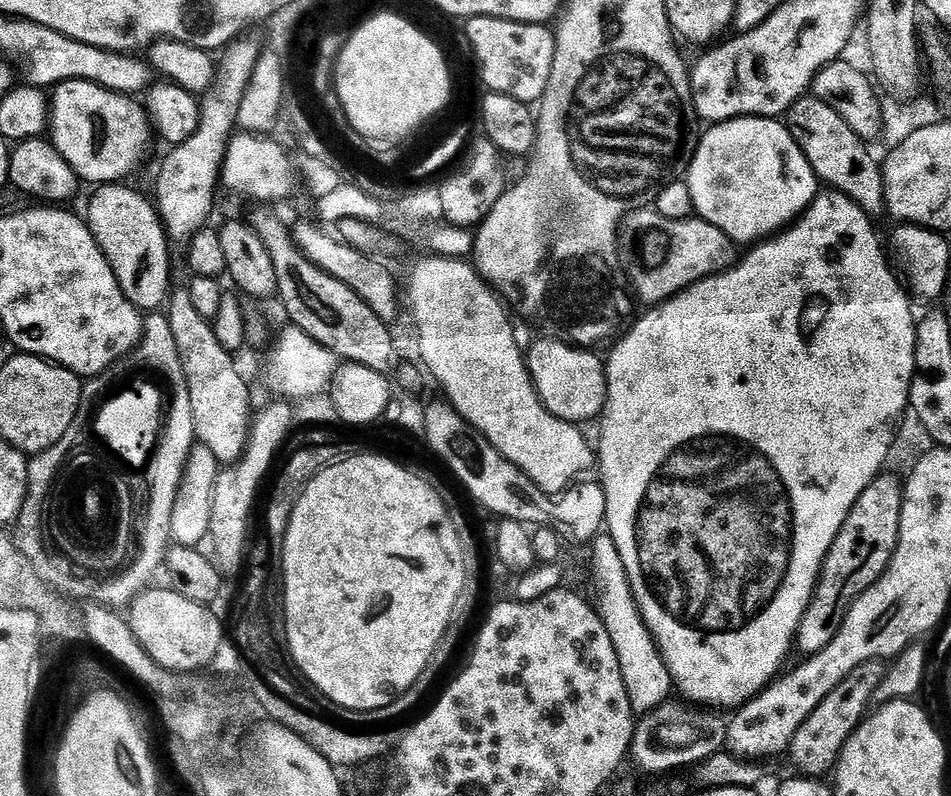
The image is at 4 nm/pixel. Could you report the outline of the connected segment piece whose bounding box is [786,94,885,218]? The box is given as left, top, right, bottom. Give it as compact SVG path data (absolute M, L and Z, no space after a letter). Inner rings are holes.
M805 94L788 107L786 127L794 142L806 154L810 166L829 189L844 193L869 217L876 218L884 207L884 176L881 165L868 153L869 145L850 130L844 119L825 100Z

